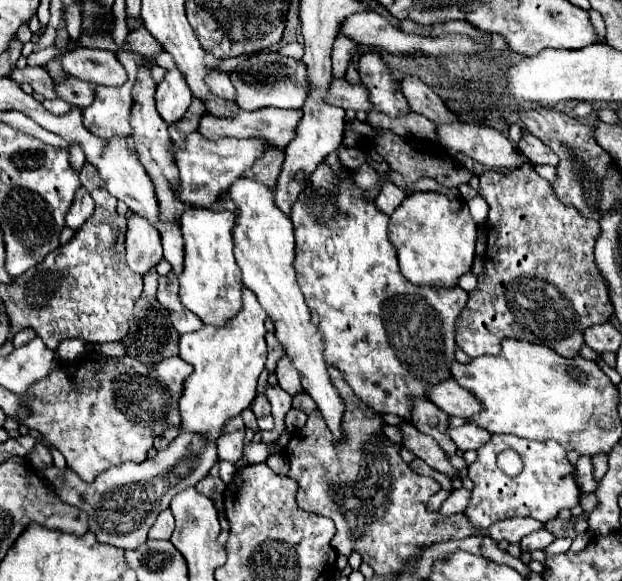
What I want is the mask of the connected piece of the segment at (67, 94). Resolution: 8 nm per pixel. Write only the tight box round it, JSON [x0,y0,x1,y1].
[55,80,95,108]

